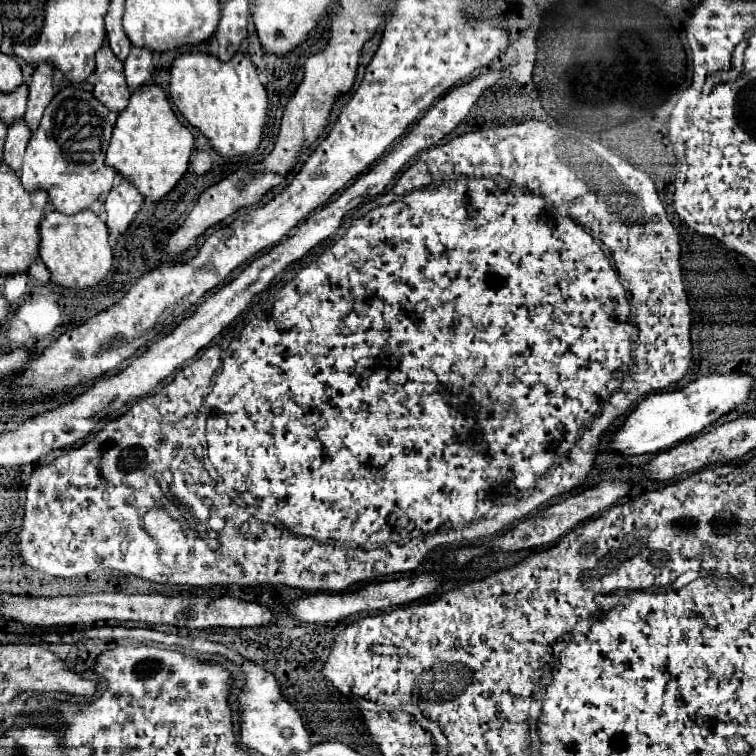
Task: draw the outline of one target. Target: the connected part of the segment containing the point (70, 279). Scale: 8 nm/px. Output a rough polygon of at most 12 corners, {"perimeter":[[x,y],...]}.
{"perimeter":[[90,209],[40,221],[40,259],[56,285],[98,285],[108,229]]}

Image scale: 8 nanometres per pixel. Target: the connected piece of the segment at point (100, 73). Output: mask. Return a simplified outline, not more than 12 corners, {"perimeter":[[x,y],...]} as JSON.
{"perimeter":[[96,53],[94,95],[122,111],[130,99],[122,61]]}

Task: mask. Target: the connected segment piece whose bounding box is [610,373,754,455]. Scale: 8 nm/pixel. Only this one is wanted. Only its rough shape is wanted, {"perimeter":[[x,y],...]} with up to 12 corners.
{"perimeter":[[712,373],[652,393],[610,449],[658,453],[746,403],[754,377]]}

